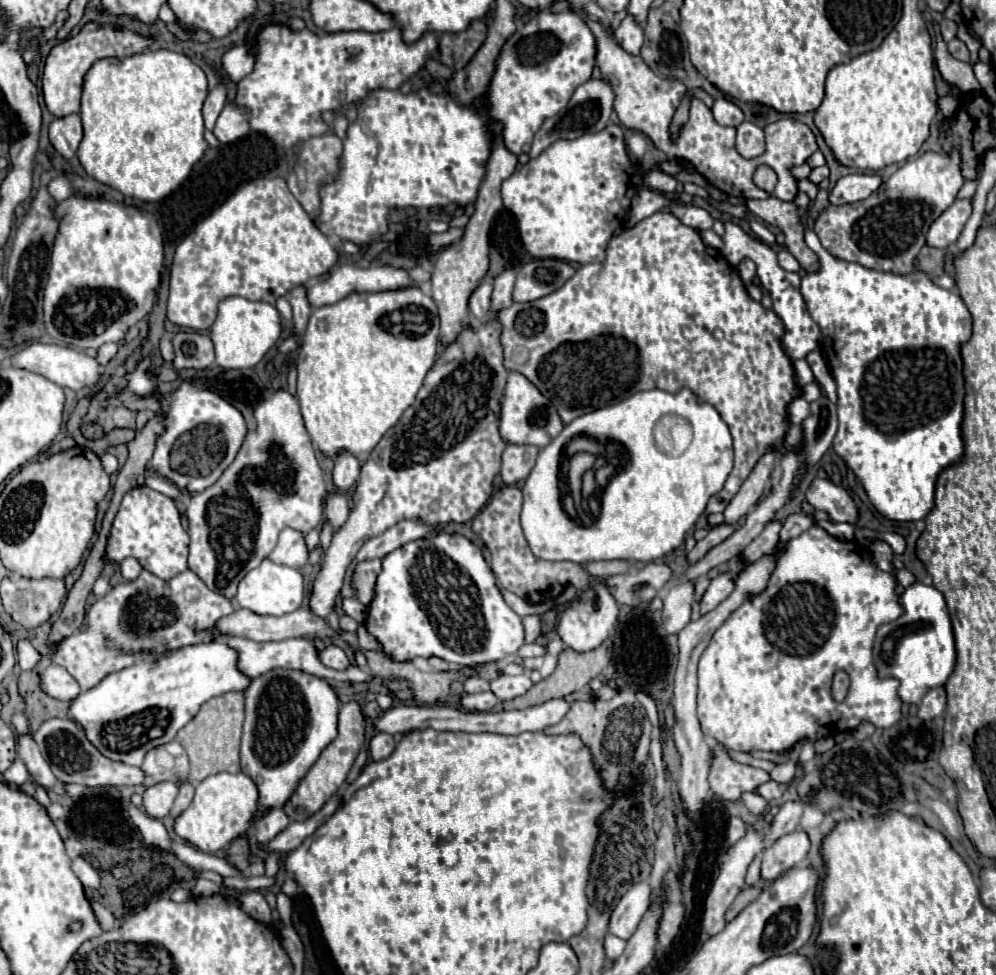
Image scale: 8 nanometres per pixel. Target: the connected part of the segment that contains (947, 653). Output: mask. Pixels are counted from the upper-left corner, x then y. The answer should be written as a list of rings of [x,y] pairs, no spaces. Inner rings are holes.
[[[914,582],[904,590],[898,602],[904,612],[898,620],[878,626],[872,646],[872,660],[878,678],[896,678],[900,682],[898,698],[904,704],[918,706],[922,696],[936,686],[944,686],[954,670],[956,648],[952,622],[946,600],[934,586]]]

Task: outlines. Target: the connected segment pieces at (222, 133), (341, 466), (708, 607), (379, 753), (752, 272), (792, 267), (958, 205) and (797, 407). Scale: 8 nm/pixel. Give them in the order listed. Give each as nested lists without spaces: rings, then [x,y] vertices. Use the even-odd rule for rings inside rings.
[[[226,104],[212,132],[220,144],[232,144],[238,138],[244,138],[250,132],[248,112],[244,108],[238,108],[236,104]]]
[[[346,450],[338,452],[334,460],[334,486],[338,490],[352,492],[358,474],[360,474],[360,460]]]
[[[732,572],[718,574],[718,576],[710,582],[710,586],[708,586],[708,590],[706,590],[706,594],[704,594],[702,602],[700,602],[700,612],[702,612],[702,614],[708,614],[708,612],[712,612],[722,600],[726,600],[726,598],[732,594],[732,590],[734,590],[736,578],[738,578],[738,576],[732,574]]]
[[[376,734],[370,740],[370,758],[372,760],[384,760],[394,750],[394,738],[390,734]]]
[[[744,258],[744,260],[736,266],[736,270],[738,270],[740,278],[744,280],[744,284],[750,284],[752,278],[756,276],[756,264],[754,264],[750,258]]]
[[[784,248],[778,252],[778,264],[780,264],[784,270],[788,270],[788,272],[798,272],[798,270],[800,270],[798,260],[796,260],[788,250],[784,250]]]
[[[956,200],[930,224],[926,244],[932,248],[952,248],[970,214],[972,214],[972,200]]]
[[[797,396],[788,405],[788,416],[792,424],[801,424],[809,415],[810,406],[803,396]]]

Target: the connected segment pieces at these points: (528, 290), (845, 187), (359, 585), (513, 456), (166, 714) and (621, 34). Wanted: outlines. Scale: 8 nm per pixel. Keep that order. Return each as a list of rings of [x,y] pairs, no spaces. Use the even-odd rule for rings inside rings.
[[[532,260],[518,272],[512,298],[514,302],[538,300],[564,286],[572,274],[574,268],[564,260]]]
[[[848,174],[844,178],[840,178],[834,188],[828,194],[830,204],[850,204],[850,202],[858,202],[868,198],[872,192],[878,190],[882,178],[876,174]]]
[[[368,560],[368,562],[356,564],[354,568],[352,588],[356,592],[356,598],[366,606],[372,600],[372,586],[376,582],[376,574],[380,572],[380,566],[382,566],[380,560]]]
[[[508,444],[508,448],[502,454],[502,470],[500,470],[504,484],[520,484],[522,480],[526,480],[536,462],[536,456],[538,456],[536,446]]]
[[[212,640],[212,642],[202,642],[196,646],[184,646],[172,652],[170,656],[160,658],[158,662],[140,660],[130,668],[108,674],[96,688],[86,690],[76,700],[72,700],[68,716],[84,726],[88,740],[104,756],[130,764],[130,766],[140,766],[140,762],[144,760],[144,754],[152,746],[160,746],[164,742],[174,740],[176,732],[196,716],[196,712],[206,700],[220,696],[224,692],[232,692],[232,690],[244,692],[250,686],[250,682],[252,680],[244,672],[238,670],[238,652],[222,640]]]
[[[628,14],[620,26],[614,30],[614,38],[620,46],[624,46],[624,50],[628,50],[630,54],[640,54],[640,48],[644,44],[642,38],[642,26],[634,20],[632,14]]]

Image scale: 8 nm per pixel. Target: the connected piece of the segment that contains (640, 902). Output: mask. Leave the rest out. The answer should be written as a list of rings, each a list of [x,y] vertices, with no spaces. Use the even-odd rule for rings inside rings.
[[[646,882],[634,884],[616,904],[616,908],[610,914],[608,922],[608,934],[614,934],[622,940],[628,940],[636,928],[642,916],[646,914],[650,906],[650,886]]]

